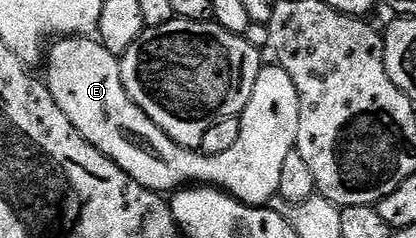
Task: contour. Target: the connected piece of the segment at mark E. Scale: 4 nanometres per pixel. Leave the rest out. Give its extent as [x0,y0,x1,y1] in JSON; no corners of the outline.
[47,36,299,206]

